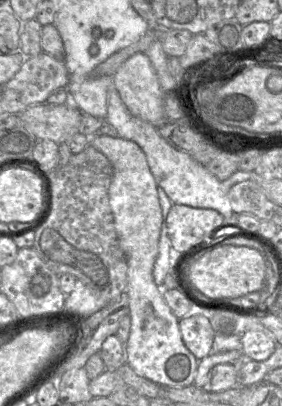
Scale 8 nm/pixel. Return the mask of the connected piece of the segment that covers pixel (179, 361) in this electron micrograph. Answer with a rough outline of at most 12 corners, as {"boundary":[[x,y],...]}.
{"boundary":[[97,134],[127,265],[127,364],[161,387],[199,360],[153,279],[162,210],[142,149]]}

